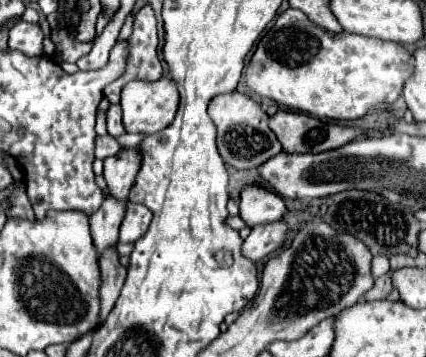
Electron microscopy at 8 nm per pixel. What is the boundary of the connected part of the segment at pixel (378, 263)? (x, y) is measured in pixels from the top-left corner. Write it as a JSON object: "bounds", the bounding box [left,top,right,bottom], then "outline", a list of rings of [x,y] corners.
{"bounds":[371,256,389,278],"outline":[[[375,256],[375,258],[373,258],[373,264],[371,264],[373,276],[375,276],[375,278],[377,278],[377,276],[383,276],[387,270],[389,270],[389,258],[387,258],[387,256]]]}

